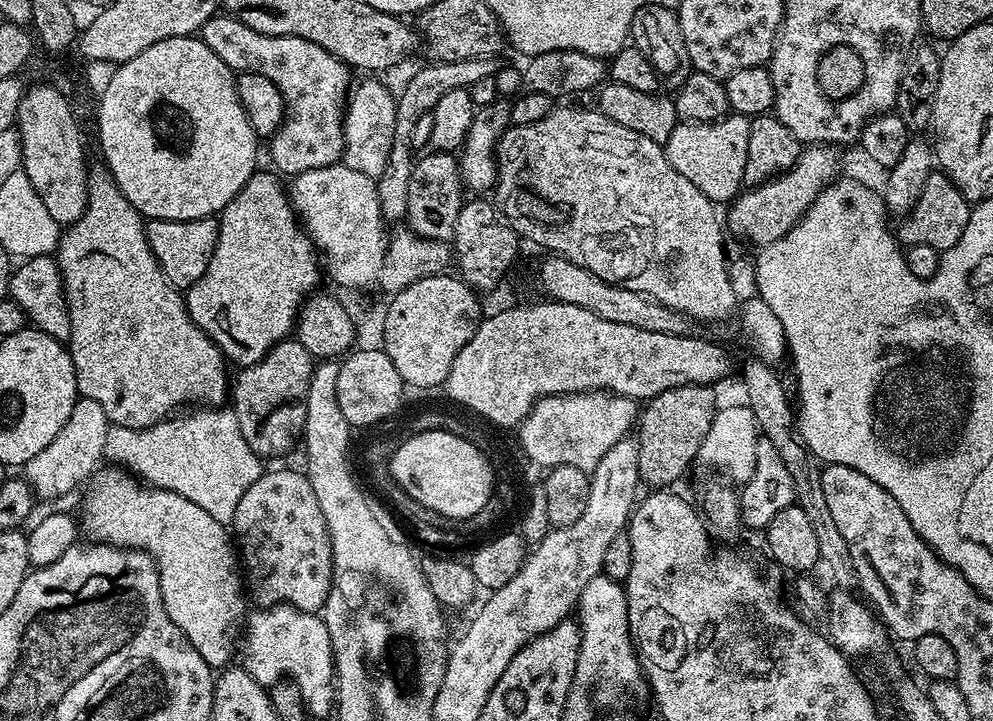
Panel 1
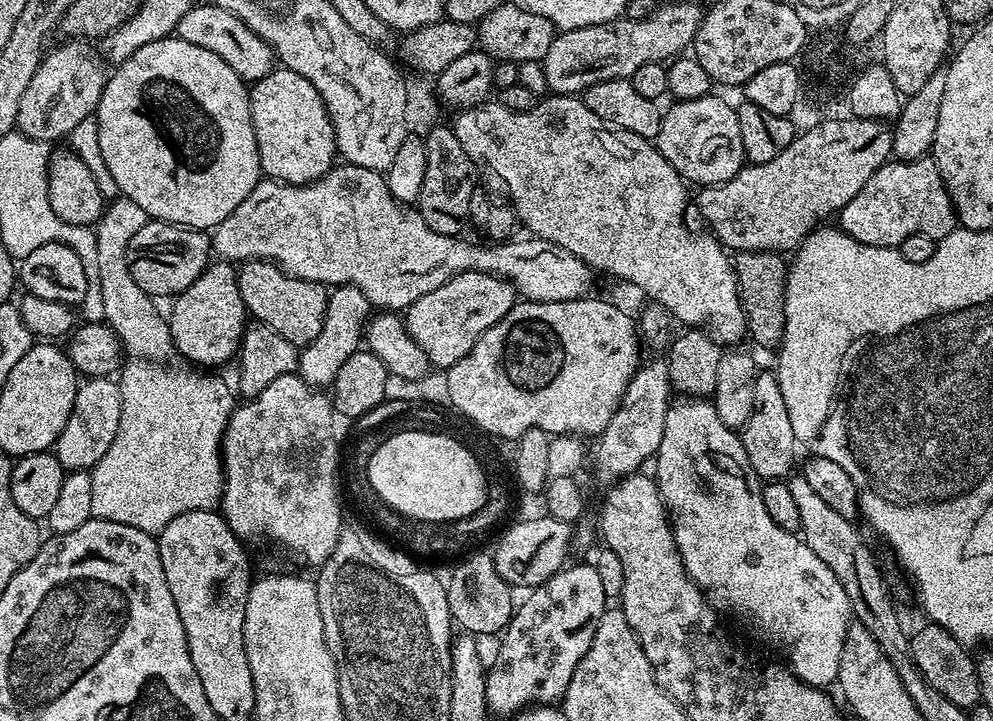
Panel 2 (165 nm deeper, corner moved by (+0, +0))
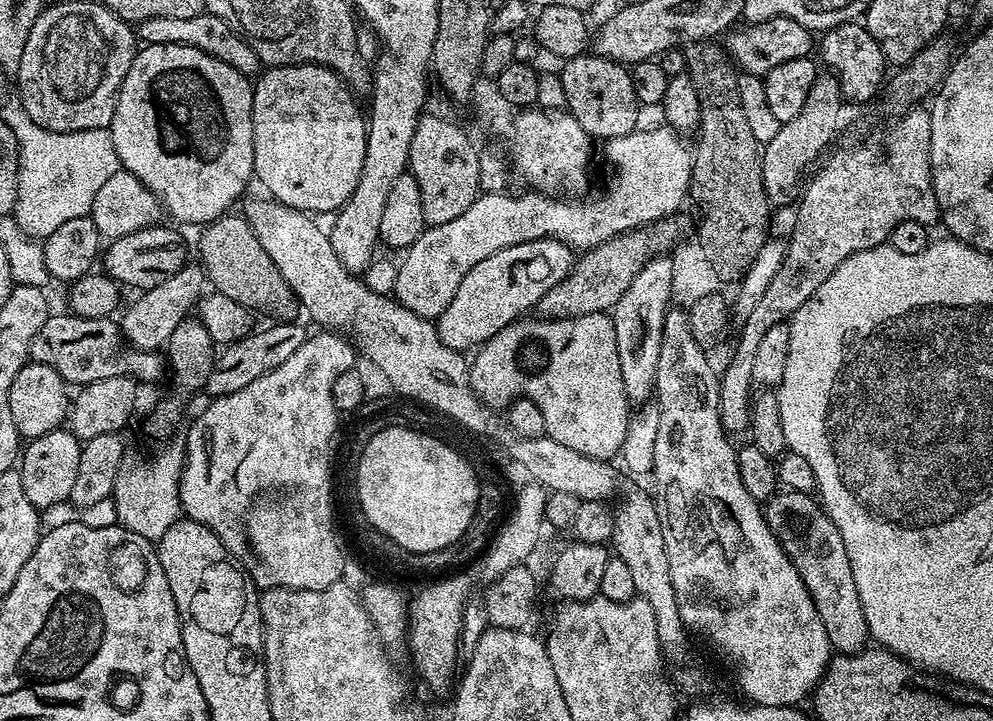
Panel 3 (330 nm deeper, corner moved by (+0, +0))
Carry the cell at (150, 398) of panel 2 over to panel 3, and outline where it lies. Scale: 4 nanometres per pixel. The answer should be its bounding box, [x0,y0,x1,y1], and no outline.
[110,443,184,542]

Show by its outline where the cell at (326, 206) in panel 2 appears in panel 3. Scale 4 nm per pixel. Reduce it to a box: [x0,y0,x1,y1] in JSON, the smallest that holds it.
[120,262,206,351]

